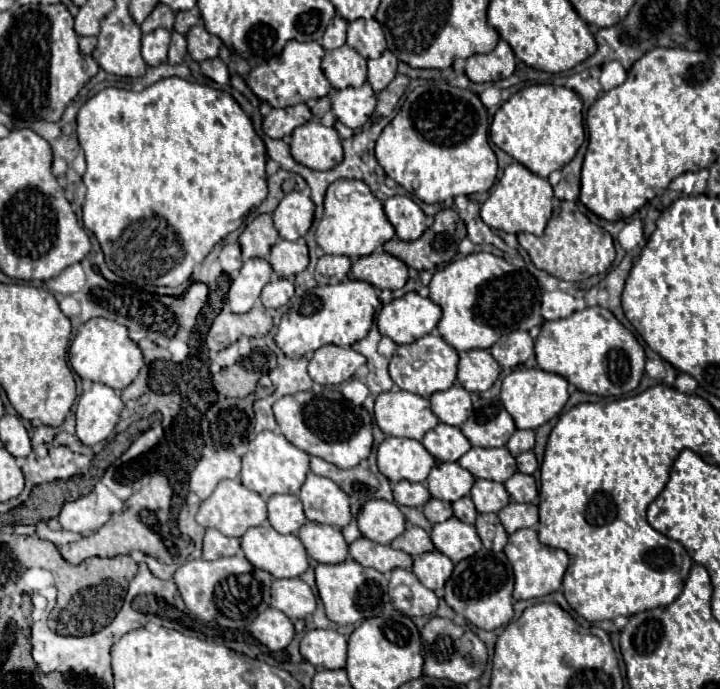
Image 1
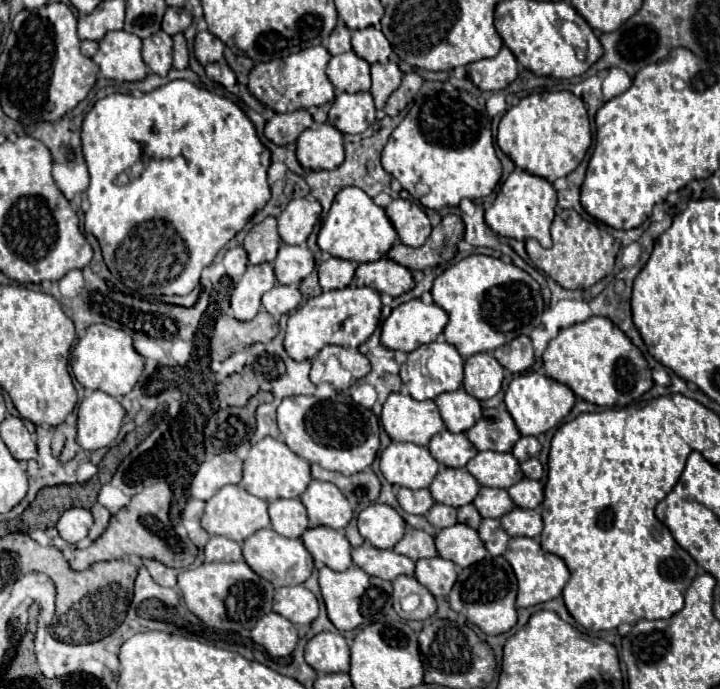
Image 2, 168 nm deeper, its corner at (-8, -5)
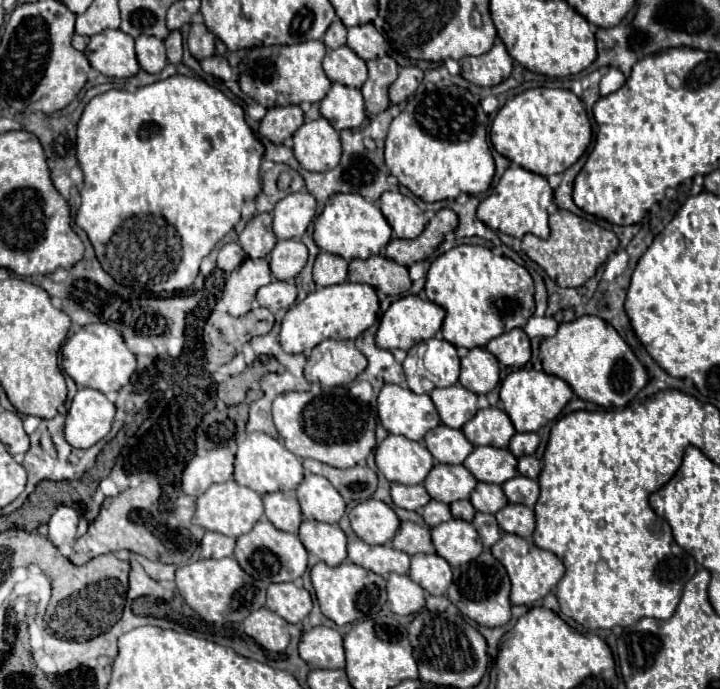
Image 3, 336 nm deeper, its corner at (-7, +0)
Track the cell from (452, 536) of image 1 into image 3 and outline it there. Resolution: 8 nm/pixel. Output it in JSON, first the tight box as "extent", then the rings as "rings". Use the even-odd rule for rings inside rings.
{"extent":[432,519,484,567],"rings":[[[450,519],[432,527],[432,543],[436,553],[446,559],[450,567],[476,559],[484,549],[474,525],[462,519]]]}

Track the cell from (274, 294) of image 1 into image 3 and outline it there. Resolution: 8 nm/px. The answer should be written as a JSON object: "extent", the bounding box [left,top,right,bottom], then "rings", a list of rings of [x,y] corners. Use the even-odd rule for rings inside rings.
{"extent":[256,281,296,313],"rings":[[[272,281],[266,287],[258,289],[256,301],[276,313],[278,309],[288,309],[296,301],[296,285],[292,281]]]}

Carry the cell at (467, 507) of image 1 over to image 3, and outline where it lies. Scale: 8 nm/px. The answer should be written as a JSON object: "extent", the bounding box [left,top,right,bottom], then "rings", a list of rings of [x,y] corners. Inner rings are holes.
{"extent":[450,501,476,521],"rings":[[[454,501],[450,505],[450,509],[452,509],[452,517],[454,519],[464,519],[464,521],[472,521],[474,513],[476,513],[470,501]]]}

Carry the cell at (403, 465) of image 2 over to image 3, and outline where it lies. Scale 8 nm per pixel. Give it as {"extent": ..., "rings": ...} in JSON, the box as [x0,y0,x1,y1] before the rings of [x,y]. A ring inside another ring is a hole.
{"extent":[376,435,434,485],"rings":[[[388,435],[376,447],[376,465],[388,481],[416,485],[422,483],[434,467],[434,457],[424,443],[400,435]]]}

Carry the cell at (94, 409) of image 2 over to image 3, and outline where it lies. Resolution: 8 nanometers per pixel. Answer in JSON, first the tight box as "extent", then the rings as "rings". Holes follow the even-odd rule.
{"extent":[64,389,116,449],"rings":[[[78,389],[70,403],[64,437],[76,449],[88,449],[104,439],[116,415],[114,403],[96,389]]]}

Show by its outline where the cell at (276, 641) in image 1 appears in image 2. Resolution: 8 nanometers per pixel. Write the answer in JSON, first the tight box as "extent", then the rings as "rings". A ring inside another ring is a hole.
{"extent":[251,612,299,656],"rings":[[[269,612],[257,622],[257,626],[251,630],[251,638],[271,656],[289,656],[299,640],[295,626],[275,612]]]}

